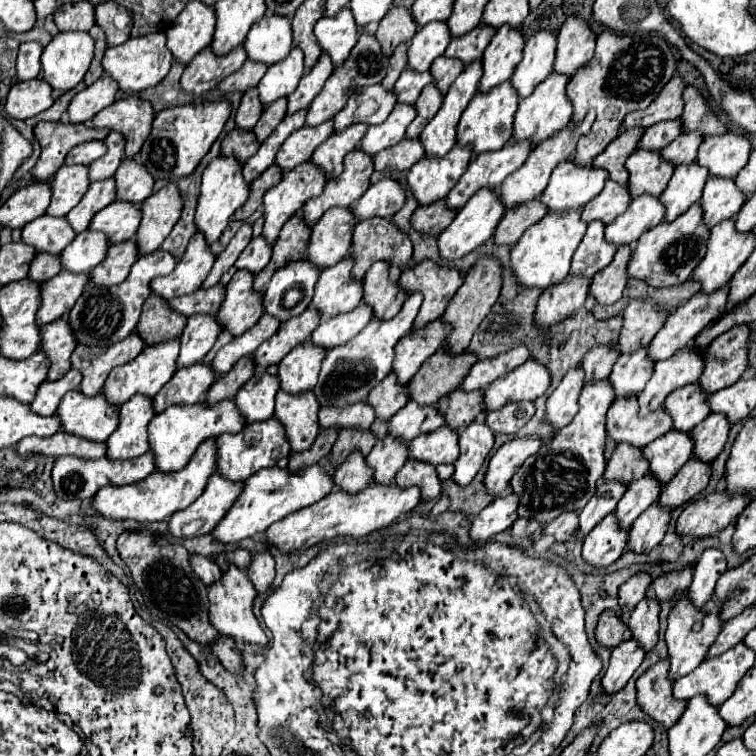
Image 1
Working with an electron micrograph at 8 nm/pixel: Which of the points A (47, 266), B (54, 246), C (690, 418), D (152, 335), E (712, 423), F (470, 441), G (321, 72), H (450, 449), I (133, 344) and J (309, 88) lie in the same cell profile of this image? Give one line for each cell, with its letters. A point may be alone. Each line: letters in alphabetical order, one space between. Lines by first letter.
A
B
C
D
E
F
G J
H
I

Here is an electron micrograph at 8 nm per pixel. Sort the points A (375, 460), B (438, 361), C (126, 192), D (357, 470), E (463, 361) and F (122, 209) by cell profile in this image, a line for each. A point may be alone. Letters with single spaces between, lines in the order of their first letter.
A
B E
C
D
F

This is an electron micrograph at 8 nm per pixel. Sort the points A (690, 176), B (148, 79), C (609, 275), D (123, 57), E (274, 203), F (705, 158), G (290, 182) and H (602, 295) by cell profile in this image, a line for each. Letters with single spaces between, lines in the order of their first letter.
A
B D
C H
E G
F

